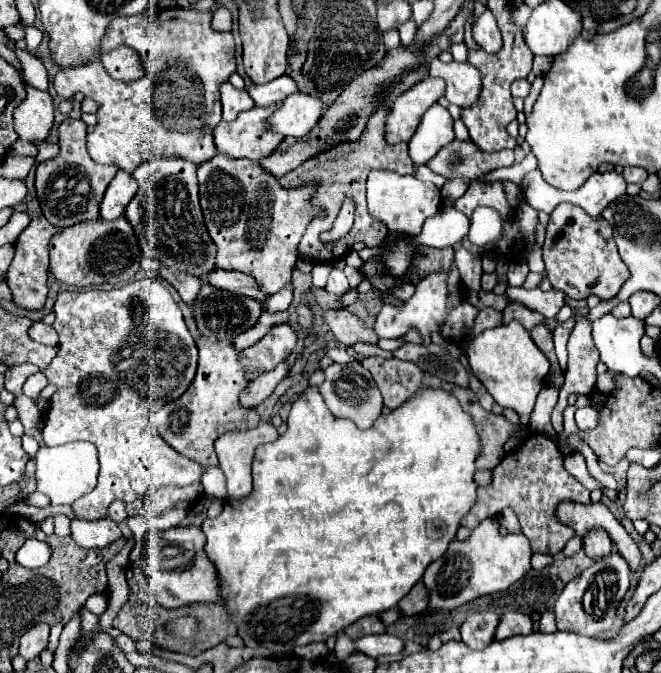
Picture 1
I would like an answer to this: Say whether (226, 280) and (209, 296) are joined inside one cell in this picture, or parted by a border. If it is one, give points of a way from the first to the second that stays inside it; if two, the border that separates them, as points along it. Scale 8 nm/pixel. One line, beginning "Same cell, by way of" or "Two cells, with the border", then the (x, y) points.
Two cells, with the border (203, 280), (208, 281), (208, 284), (214, 286), (214, 288), (248, 295), (262, 303)

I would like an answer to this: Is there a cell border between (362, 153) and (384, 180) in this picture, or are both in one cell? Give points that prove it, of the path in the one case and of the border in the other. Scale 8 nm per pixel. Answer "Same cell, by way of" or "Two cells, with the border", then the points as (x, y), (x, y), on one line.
Two cells, with the border (377, 219), (369, 213), (367, 205), (366, 183), (367, 177), (370, 175), (370, 172), (380, 170), (391, 170), (403, 175), (414, 174)

